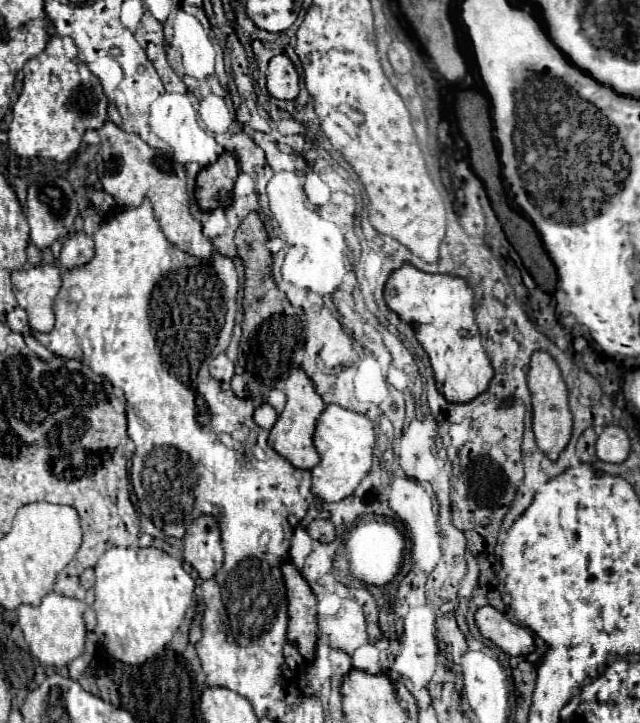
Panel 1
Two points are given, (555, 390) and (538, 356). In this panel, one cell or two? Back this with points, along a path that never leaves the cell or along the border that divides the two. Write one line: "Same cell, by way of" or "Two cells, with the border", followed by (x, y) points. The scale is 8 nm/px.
Same cell, by way of (547, 387)

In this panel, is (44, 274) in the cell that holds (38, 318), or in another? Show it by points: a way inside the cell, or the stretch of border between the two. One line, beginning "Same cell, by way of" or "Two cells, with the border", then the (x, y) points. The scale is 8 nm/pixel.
Same cell, by way of (32, 296)

